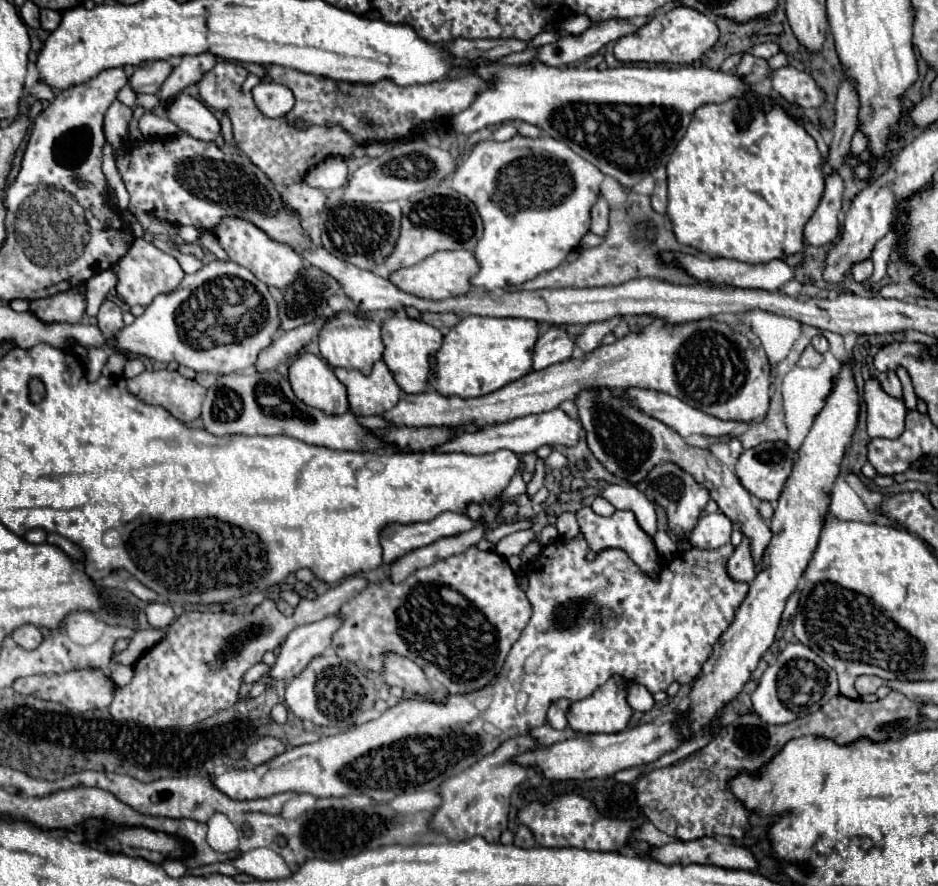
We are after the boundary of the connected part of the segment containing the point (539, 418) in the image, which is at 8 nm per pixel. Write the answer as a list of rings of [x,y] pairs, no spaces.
[[[553,408],[549,412],[539,412],[539,414],[529,414],[523,418],[515,418],[503,424],[493,424],[493,426],[485,426],[481,430],[463,430],[455,440],[435,448],[435,452],[467,452],[467,454],[487,454],[487,452],[495,452],[495,450],[511,450],[515,454],[523,454],[523,452],[535,452],[539,446],[543,444],[551,444],[551,446],[575,446],[579,442],[579,432],[581,432],[581,424],[579,420],[571,418],[567,412],[563,412],[561,408]]]

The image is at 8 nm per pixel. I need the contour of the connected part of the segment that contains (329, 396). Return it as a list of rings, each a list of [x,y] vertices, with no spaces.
[[[301,354],[289,366],[289,384],[299,400],[307,406],[331,414],[349,410],[347,390],[333,374],[333,368],[315,354]]]

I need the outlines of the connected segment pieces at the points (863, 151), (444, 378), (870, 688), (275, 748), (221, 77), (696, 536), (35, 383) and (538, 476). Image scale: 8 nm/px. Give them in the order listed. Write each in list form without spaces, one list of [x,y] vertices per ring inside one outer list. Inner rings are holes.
[[[857,132],[853,136],[853,142],[851,142],[851,154],[857,156],[857,158],[863,158],[863,160],[869,160],[869,144],[867,144],[867,138]]]
[[[465,316],[445,336],[441,348],[429,356],[429,384],[441,396],[477,398],[491,394],[531,370],[531,352],[539,326],[523,318]]]
[[[859,676],[855,680],[855,690],[859,692],[859,696],[875,694],[879,686],[883,686],[883,680],[879,676]]]
[[[265,736],[257,742],[253,742],[251,746],[247,746],[247,752],[245,752],[245,758],[251,762],[251,764],[263,764],[267,760],[271,760],[271,756],[279,756],[279,752],[285,752],[285,744],[277,738],[271,738],[271,736]]]
[[[219,60],[207,76],[197,84],[201,100],[213,108],[215,112],[227,112],[233,122],[233,134],[239,150],[265,172],[265,176],[277,184],[287,186],[295,184],[295,180],[303,180],[303,176],[323,162],[329,156],[341,156],[349,158],[351,152],[357,148],[351,136],[343,132],[343,128],[323,128],[323,126],[311,126],[303,128],[301,122],[295,126],[289,126],[285,118],[267,118],[251,100],[251,94],[241,92],[241,84],[247,78],[247,70],[239,66],[237,62]]]
[[[721,512],[705,514],[695,526],[695,532],[689,536],[689,542],[693,544],[693,548],[699,550],[715,550],[719,546],[729,544],[731,528],[731,522]]]
[[[31,378],[31,380],[29,380],[29,400],[31,400],[31,402],[41,402],[43,398],[45,398],[45,388],[43,388],[41,380]]]
[[[537,458],[536,469],[533,474],[532,480],[527,484],[527,494],[533,496],[540,488],[543,487],[545,478],[545,466],[543,466],[543,460]]]

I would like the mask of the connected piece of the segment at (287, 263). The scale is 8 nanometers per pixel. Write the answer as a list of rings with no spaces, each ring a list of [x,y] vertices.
[[[237,216],[223,218],[213,228],[213,232],[219,238],[219,244],[227,252],[227,256],[231,260],[235,260],[237,264],[249,268],[267,286],[275,286],[275,288],[283,290],[283,288],[287,288],[287,284],[291,284],[291,280],[295,280],[299,268],[303,268],[299,256],[291,250],[291,246],[269,238],[261,228],[257,228],[253,222],[249,222],[245,218],[237,218]]]

